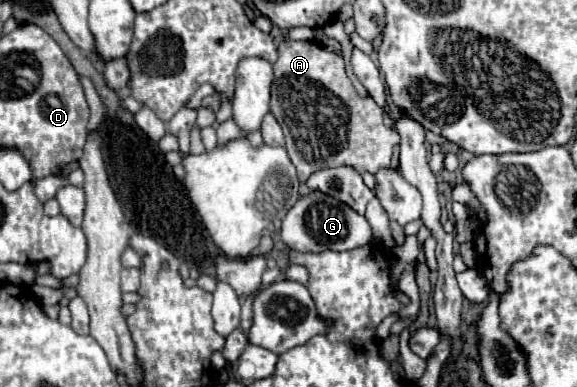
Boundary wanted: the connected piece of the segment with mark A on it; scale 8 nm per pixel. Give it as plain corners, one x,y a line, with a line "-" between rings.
291,39
279,43
277,51
279,59
275,63
275,79
271,85
271,113
275,115
277,123
281,123
285,135
285,149
297,169
299,181
305,183
313,171
337,165
353,165
359,173
375,173
377,169
387,167
393,147
399,143
399,135
395,129
383,123
385,109
381,109
371,97
361,97
357,95
357,91
353,91
353,83
345,73
341,53
325,51
313,41

